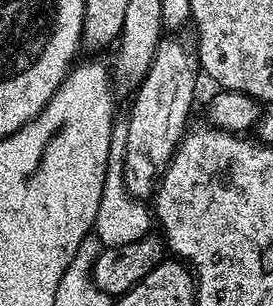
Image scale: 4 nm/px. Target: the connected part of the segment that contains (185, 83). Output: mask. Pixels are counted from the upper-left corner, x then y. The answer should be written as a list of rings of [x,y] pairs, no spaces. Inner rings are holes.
[[[174,35],[167,36],[156,47],[152,67],[148,75],[133,90],[134,102],[126,117],[128,123],[128,145],[124,158],[124,183],[134,198],[150,199],[166,165],[178,149],[187,132],[186,120],[190,117],[190,108],[194,105],[194,88],[200,78],[198,54]]]

